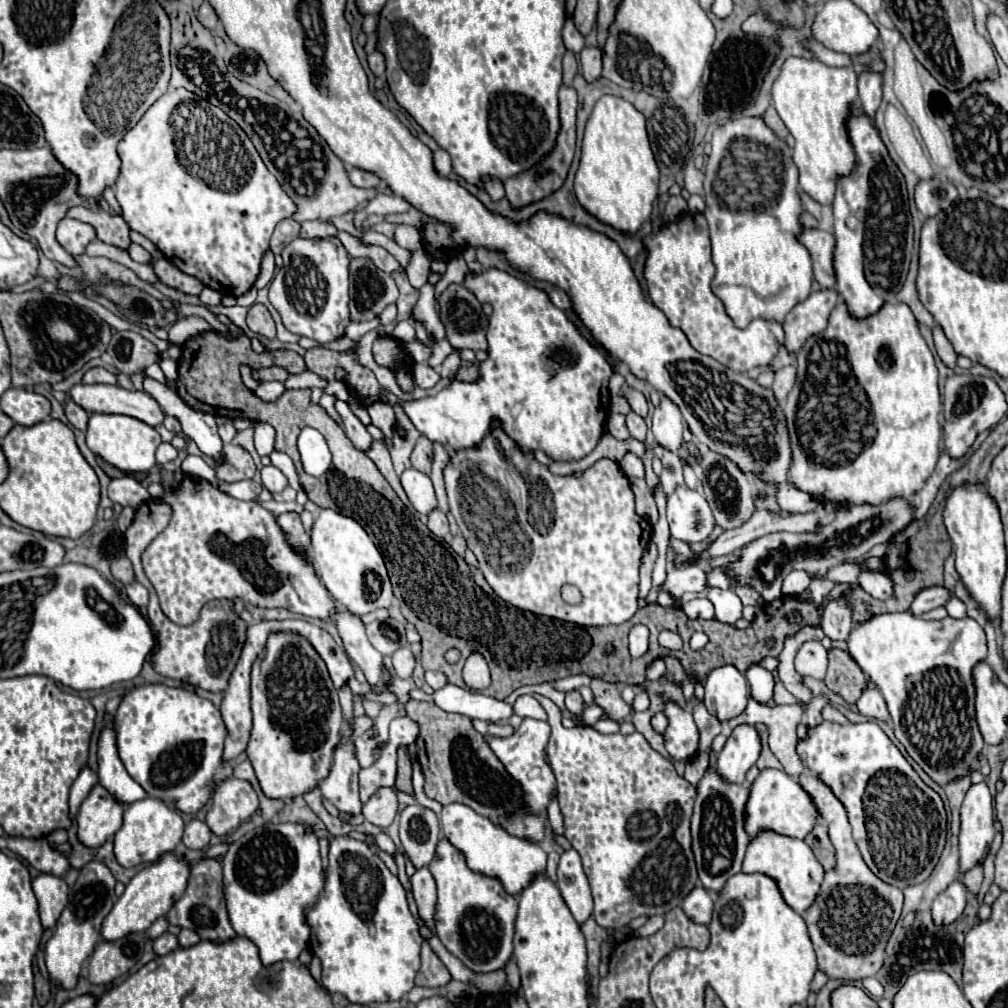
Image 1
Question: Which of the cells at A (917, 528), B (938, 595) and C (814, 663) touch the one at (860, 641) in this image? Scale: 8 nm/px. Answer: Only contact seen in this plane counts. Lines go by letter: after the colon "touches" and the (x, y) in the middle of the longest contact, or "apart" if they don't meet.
A: touches (880, 613)
B: touches (914, 613)
C: apart

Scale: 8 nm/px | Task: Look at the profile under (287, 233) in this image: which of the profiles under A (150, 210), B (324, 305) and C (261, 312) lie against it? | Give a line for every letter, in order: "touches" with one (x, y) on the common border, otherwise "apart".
A: touches (274, 227)
B: touches (288, 243)
C: apart

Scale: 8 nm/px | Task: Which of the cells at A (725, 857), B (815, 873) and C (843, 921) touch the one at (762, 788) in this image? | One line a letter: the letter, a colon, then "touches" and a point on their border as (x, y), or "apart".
A: touches (745, 814)
B: touches (777, 833)
C: touches (811, 798)

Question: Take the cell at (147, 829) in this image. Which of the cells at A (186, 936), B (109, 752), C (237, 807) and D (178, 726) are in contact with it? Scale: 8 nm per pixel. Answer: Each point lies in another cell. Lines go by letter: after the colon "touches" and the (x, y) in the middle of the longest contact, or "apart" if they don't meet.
A: apart
B: touches (137, 800)
C: apart
D: touches (166, 802)

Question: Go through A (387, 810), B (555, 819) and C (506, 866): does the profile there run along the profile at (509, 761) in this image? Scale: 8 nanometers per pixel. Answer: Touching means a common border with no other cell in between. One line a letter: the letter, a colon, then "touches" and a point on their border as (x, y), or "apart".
A: apart
B: touches (546, 810)
C: touches (518, 835)

